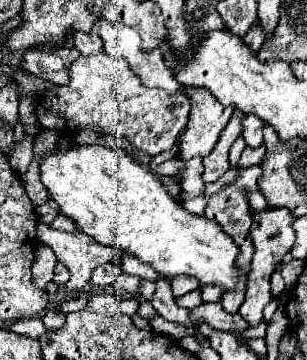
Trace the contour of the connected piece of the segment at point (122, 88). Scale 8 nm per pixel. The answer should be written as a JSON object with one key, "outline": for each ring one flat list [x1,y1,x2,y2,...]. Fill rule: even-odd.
{"outline":[[106,52,80,56,74,60,72,80,66,86,54,86,52,90,46,90,38,98,24,92,18,84,16,88,20,96,32,98,36,106,36,118,42,128,74,134,82,126,96,126,102,132,126,136,136,148,152,156,174,146,180,130,186,126,190,112,190,98,186,98,184,88,174,94,162,88,146,88,122,58,114,58]]}

